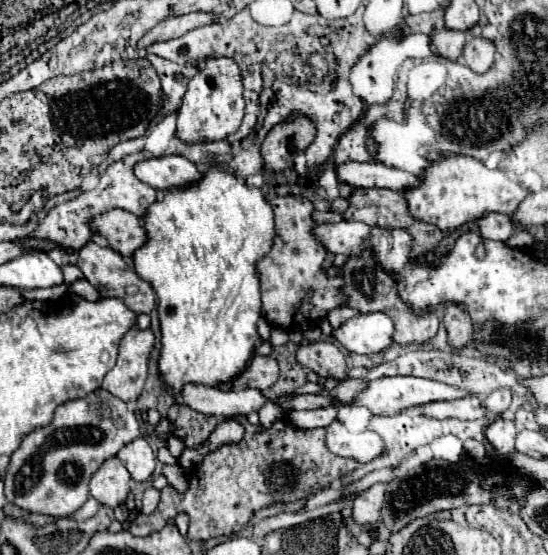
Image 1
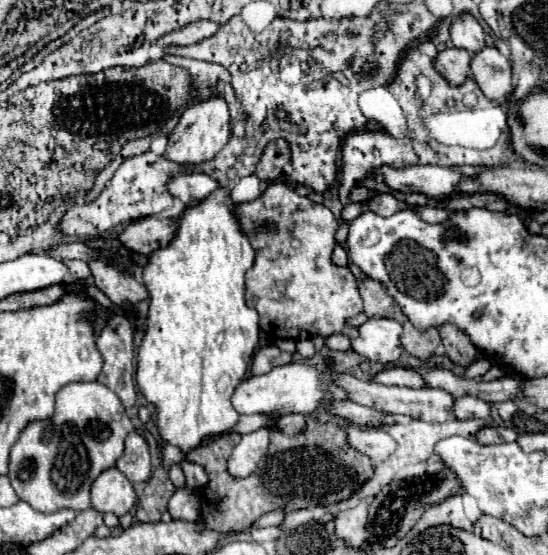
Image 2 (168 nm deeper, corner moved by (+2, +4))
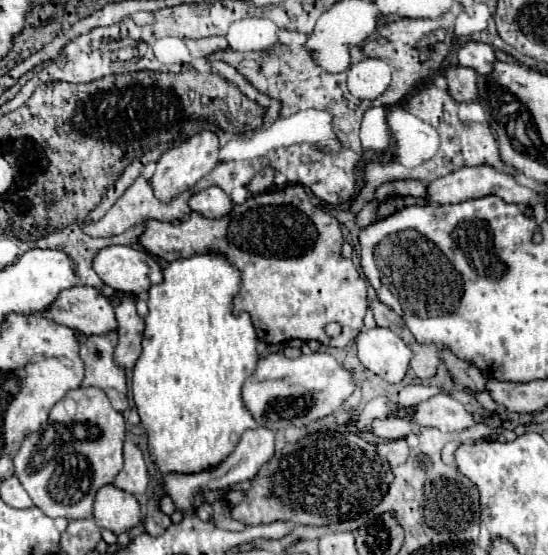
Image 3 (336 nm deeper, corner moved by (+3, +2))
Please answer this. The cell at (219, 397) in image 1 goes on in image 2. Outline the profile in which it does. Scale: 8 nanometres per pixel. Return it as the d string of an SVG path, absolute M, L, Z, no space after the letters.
M286 364L272 368L264 376L250 376L238 384L232 394L232 406L238 414L260 414L260 412L278 412L278 414L312 414L324 404L324 382L314 366Z

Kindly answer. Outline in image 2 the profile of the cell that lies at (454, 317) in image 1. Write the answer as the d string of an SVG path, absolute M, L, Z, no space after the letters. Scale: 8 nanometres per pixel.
M442 324L438 330L440 330L442 344L446 348L446 354L454 364L468 366L474 362L476 346L468 340L464 332L460 332L460 328L456 328L454 324Z

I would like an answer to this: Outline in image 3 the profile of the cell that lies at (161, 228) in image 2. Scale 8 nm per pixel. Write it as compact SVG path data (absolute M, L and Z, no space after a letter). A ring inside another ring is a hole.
M295 184L285 186L281 190L251 196L247 198L245 204L233 206L231 216L227 214L215 220L209 220L197 212L191 212L191 216L179 224L149 220L139 242L147 252L167 262L207 252L227 256L227 260L241 274L239 294L235 294L233 310L237 314L247 312L253 320L259 340L267 344L279 344L283 340L287 342L299 338L303 342L317 340L321 344L341 348L347 346L363 328L363 316L369 306L365 278L361 276L361 272L357 272L353 260L341 256L343 234L339 222L331 214L323 212L319 206L313 204L313 198L305 186ZM329 322L341 324L341 334L337 338L329 338L325 334L325 324Z

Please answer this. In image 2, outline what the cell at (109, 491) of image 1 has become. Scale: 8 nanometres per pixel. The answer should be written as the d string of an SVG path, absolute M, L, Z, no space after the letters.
M116 466L106 468L92 484L92 508L102 514L114 512L116 516L122 516L134 506L134 502L134 488Z

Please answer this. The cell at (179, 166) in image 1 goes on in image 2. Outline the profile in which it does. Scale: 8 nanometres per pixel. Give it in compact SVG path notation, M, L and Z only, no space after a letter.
M184 172L184 174L176 174L168 180L166 184L168 192L176 198L180 198L184 204L196 204L200 200L204 200L210 192L214 192L218 188L218 182L202 172Z

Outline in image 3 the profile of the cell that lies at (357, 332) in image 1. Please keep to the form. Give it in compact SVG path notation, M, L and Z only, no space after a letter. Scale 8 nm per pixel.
M389 328L363 330L357 336L357 350L361 364L381 376L385 382L397 384L409 370L411 350Z

